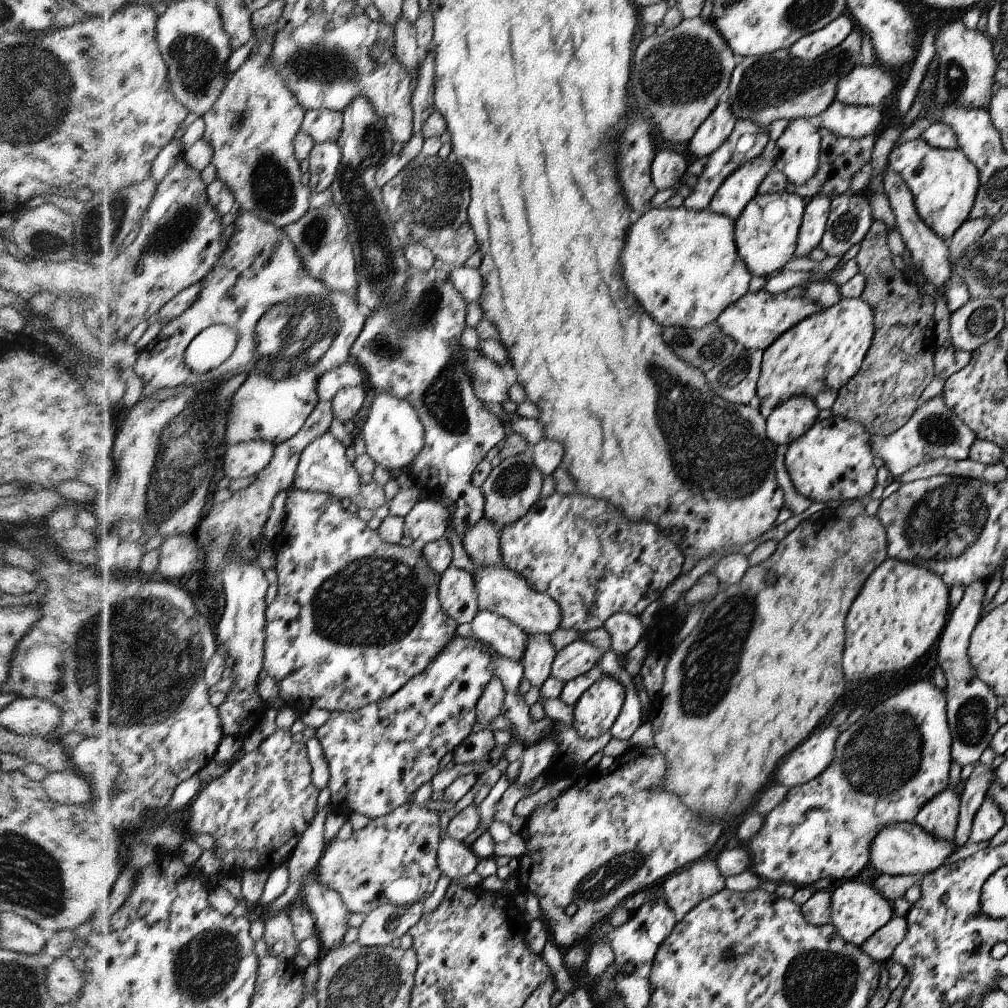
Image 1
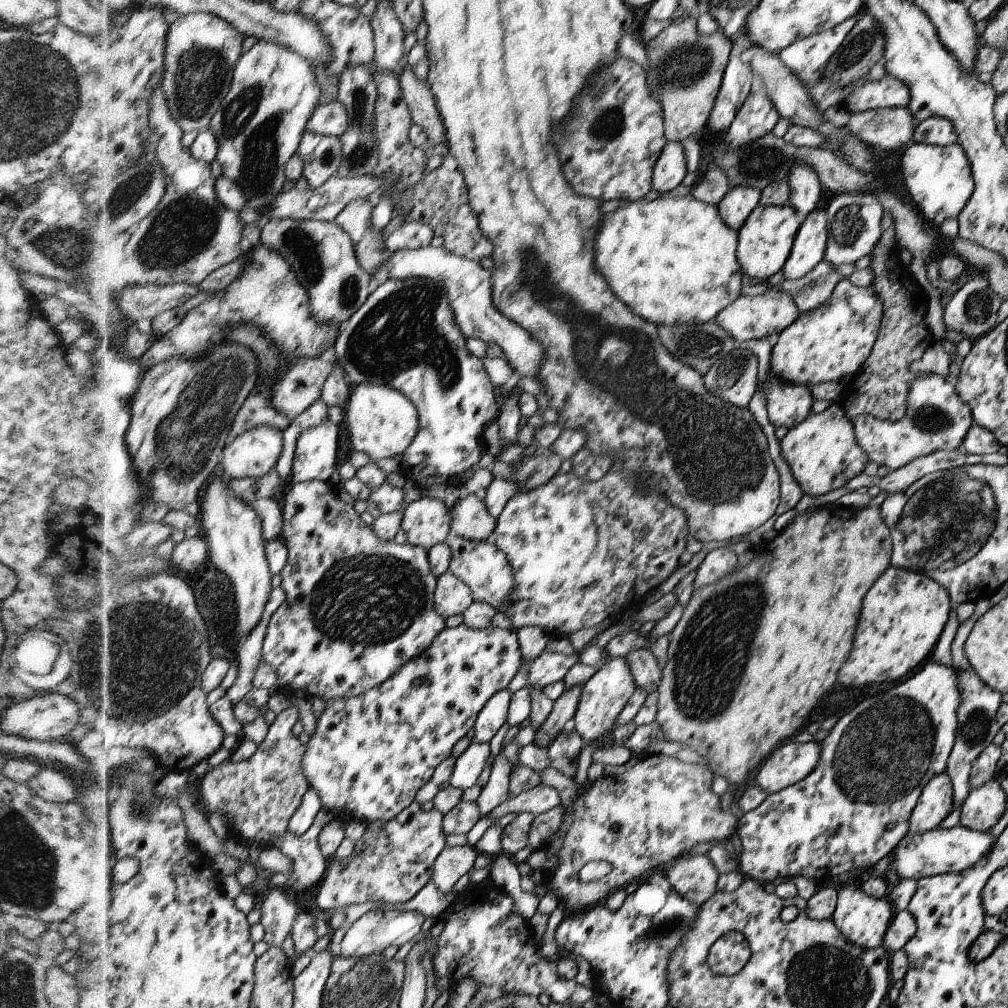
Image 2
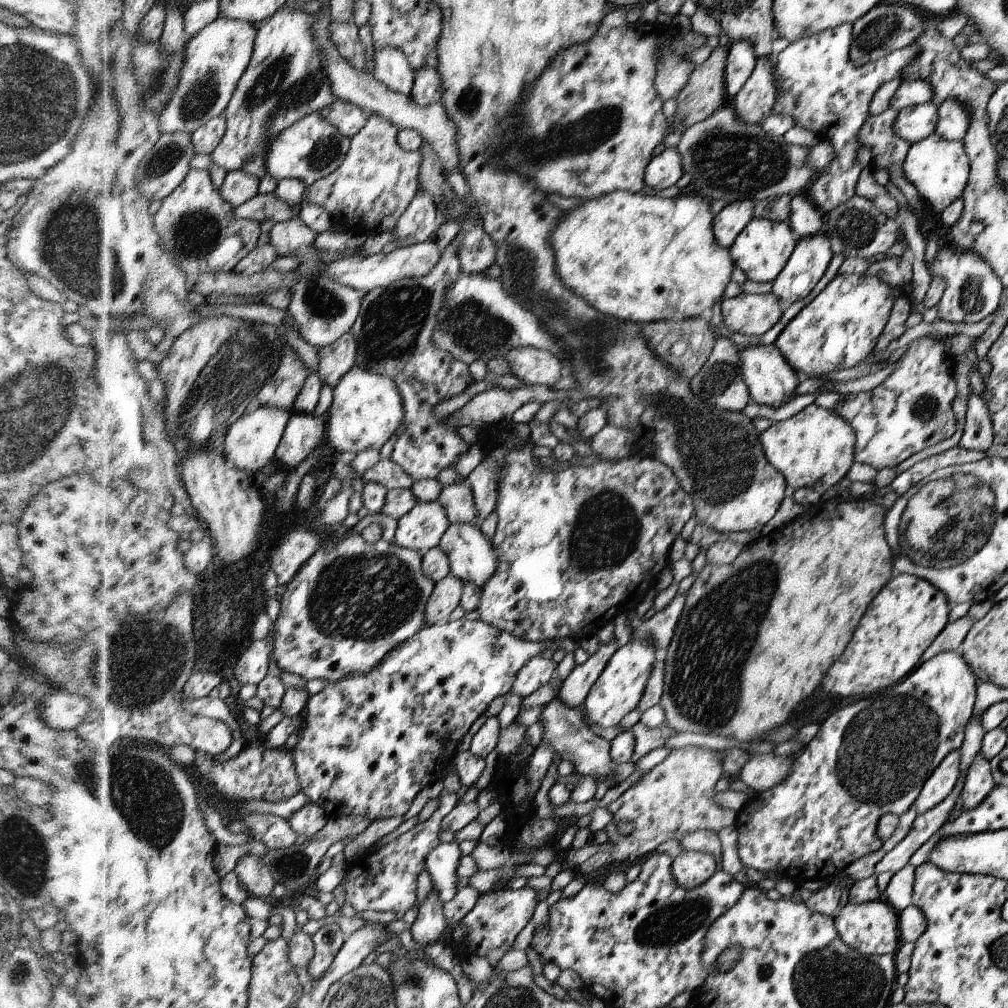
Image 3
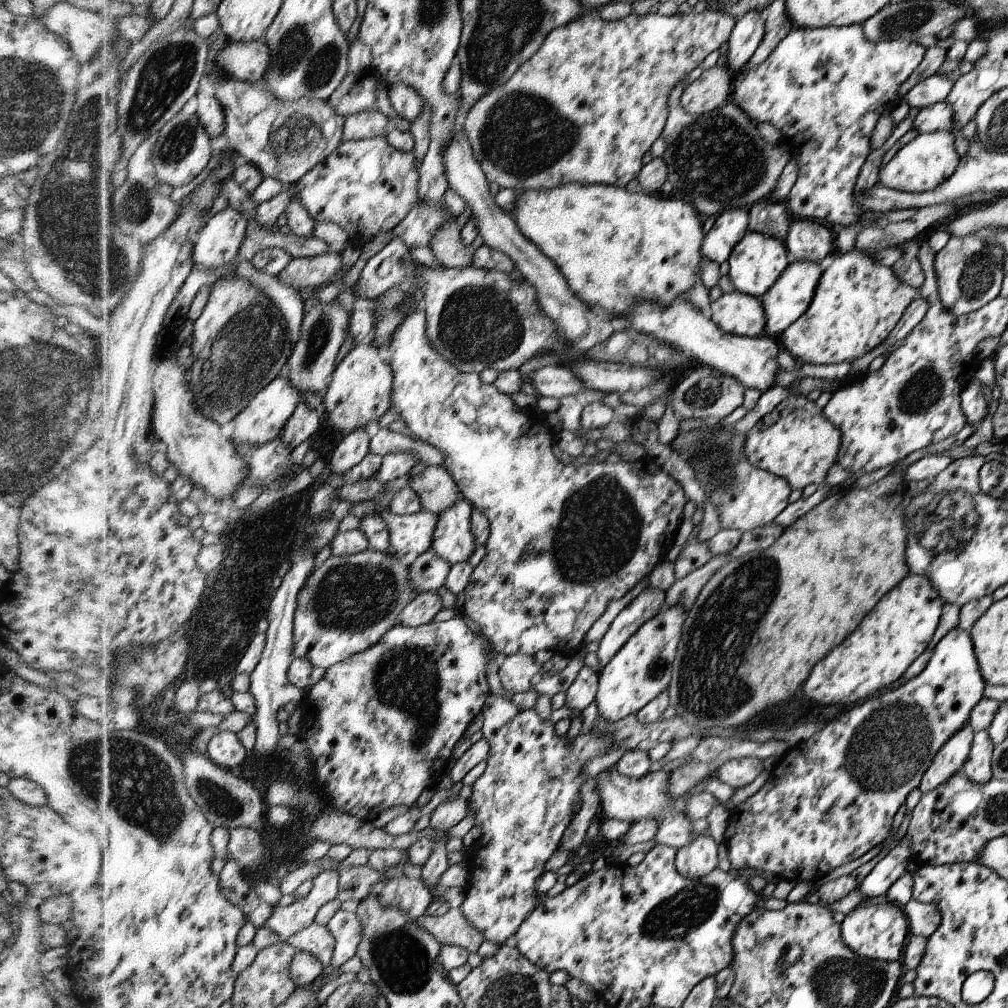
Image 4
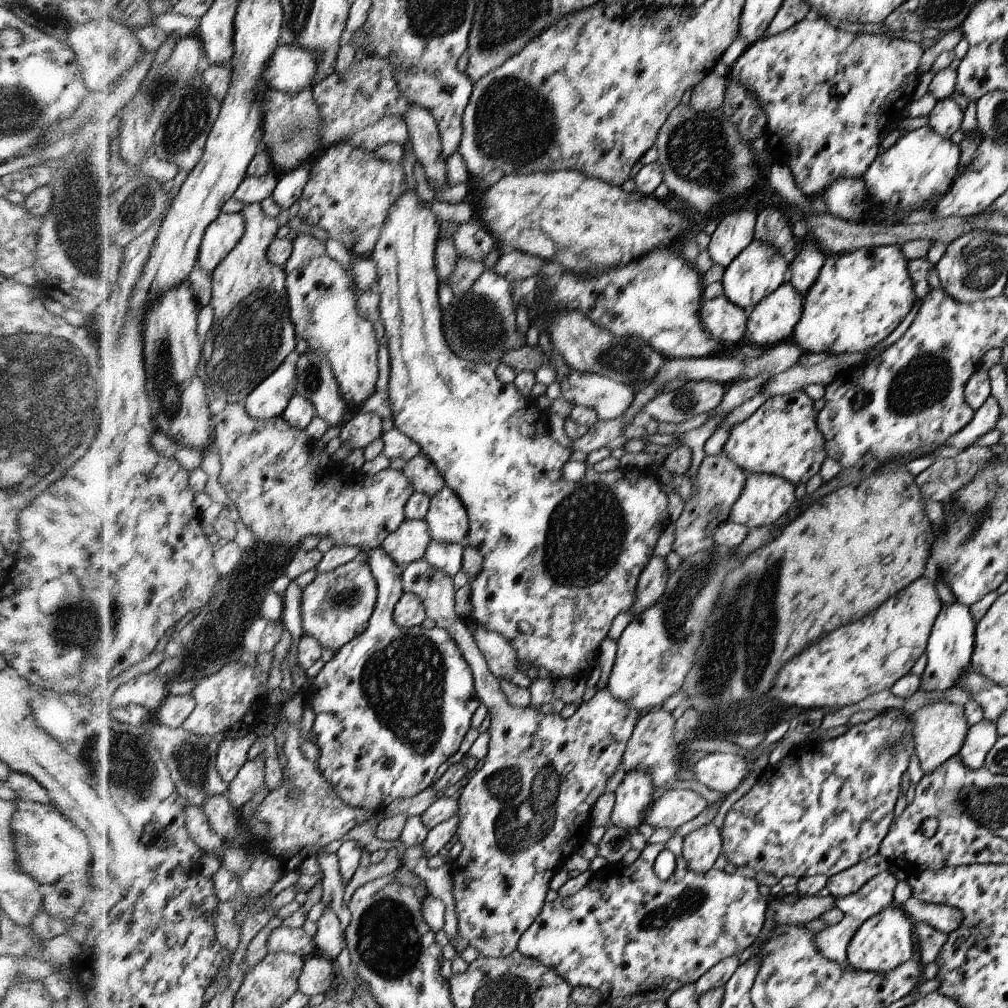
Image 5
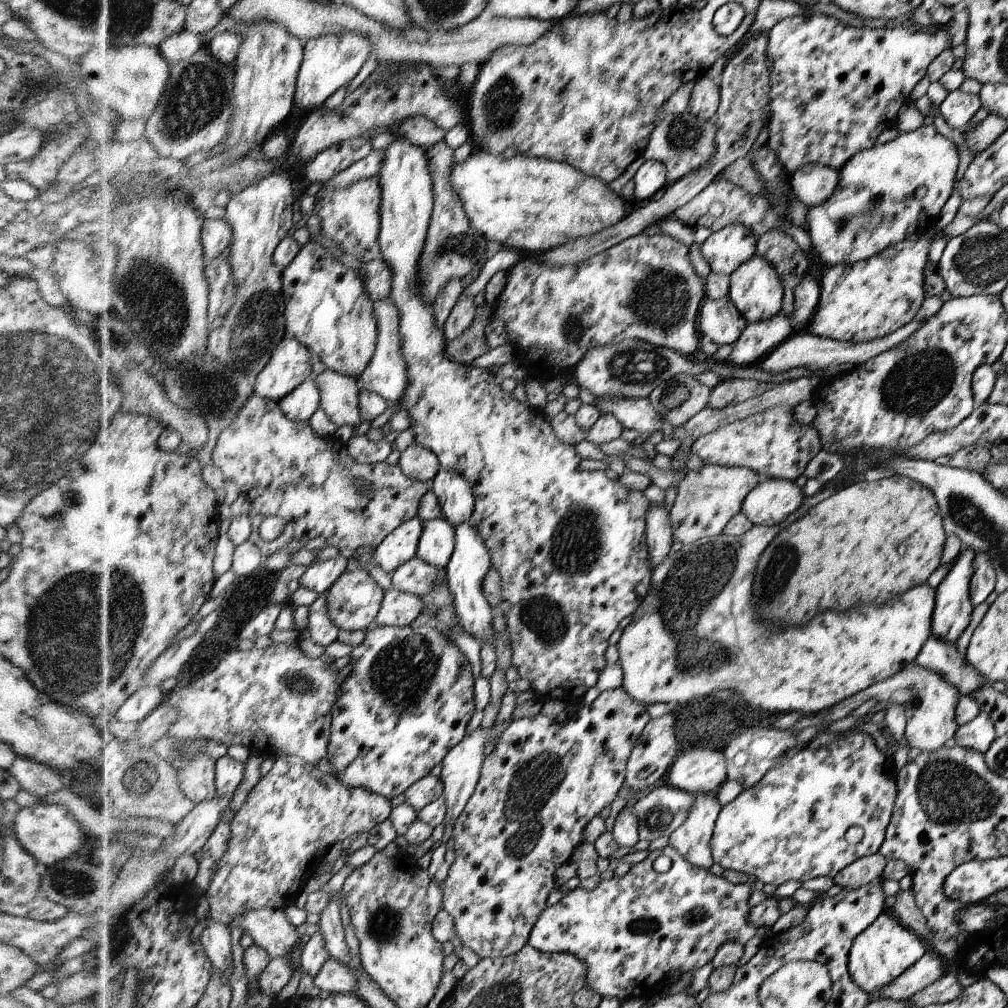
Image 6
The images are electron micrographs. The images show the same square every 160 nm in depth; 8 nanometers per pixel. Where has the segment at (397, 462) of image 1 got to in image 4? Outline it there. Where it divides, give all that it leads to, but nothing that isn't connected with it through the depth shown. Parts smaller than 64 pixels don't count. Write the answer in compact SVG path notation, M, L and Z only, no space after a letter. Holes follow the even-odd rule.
M360 342L352 346L348 355L337 366L334 381L326 398L328 423L344 437L359 430L378 426L377 422L394 405L392 391L392 368L380 358L380 352L372 342Z

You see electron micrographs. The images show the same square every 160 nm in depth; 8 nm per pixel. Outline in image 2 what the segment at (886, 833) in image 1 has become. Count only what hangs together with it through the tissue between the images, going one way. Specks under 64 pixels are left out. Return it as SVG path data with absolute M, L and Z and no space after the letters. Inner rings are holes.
M958 824L953 828L929 830L918 835L908 835L893 849L893 855L887 864L900 879L918 880L946 873L953 873L979 864L994 849L998 838L992 838L990 831L980 832Z

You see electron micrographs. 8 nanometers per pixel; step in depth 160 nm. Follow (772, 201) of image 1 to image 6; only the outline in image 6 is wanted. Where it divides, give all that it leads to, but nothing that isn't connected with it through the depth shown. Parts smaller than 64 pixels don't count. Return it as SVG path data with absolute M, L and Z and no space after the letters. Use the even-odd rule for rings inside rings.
M761 252L755 254L751 261L744 262L744 265L740 266L729 278L728 297L746 317L747 324L770 320L770 318L776 318L776 314L781 313L784 296L782 280L779 278L779 272L762 256Z

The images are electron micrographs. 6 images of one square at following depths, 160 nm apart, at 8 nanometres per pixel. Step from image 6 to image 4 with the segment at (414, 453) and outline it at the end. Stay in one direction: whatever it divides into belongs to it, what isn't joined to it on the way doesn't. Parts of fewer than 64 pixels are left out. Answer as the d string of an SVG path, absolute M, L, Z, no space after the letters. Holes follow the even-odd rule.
M426 466L412 477L410 488L418 494L422 507L438 516L462 499L454 478L442 466Z

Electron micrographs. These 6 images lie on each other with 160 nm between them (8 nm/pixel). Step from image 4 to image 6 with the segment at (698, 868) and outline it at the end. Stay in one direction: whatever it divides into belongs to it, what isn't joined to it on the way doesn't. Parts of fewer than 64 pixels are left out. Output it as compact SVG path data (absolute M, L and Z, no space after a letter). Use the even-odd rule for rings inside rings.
M712 792L695 795L686 821L670 834L669 845L694 866L710 869L714 863L711 839L719 814L720 804Z

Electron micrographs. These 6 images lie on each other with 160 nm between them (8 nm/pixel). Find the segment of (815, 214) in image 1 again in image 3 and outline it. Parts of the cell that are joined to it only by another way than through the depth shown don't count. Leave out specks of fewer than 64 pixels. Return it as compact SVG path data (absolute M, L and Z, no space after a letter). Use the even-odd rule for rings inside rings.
M824 231L797 240L786 268L772 282L771 291L790 308L793 302L810 294L826 274L832 257L831 242Z

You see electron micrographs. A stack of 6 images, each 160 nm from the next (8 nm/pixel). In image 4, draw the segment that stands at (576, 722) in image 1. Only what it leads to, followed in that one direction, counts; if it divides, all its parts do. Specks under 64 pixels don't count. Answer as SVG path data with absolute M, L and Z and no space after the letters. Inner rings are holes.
M679 606L668 607L645 622L627 641L614 658L598 674L596 706L600 719L618 722L638 712L670 685L675 654L678 652L686 622L686 611Z

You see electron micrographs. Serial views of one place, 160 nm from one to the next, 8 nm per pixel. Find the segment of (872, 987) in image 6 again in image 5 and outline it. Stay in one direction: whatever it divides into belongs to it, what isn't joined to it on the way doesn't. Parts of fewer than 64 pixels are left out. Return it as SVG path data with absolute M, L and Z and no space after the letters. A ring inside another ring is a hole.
M893 904L882 910L875 917L864 922L864 930L856 934L856 942L852 942L852 950L848 950L848 965L858 972L876 972L876 974L888 974L896 970L900 965L912 960L914 956L914 942L912 942L912 922Z

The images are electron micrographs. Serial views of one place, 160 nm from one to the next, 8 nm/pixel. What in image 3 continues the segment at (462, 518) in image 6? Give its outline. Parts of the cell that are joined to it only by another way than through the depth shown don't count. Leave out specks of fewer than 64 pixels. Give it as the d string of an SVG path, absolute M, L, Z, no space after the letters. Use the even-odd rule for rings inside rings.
M470 523L468 525L451 524L438 545L447 554L451 573L464 583L474 583L481 588L485 582L495 576L496 569L499 568L499 559L493 542L485 537L479 526L472 526Z

